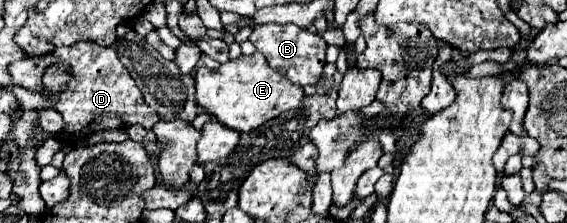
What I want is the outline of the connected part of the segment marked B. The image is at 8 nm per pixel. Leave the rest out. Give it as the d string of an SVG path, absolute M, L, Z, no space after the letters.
M263 24L253 28L253 34L249 40L267 58L269 66L283 72L293 84L307 86L319 80L325 66L325 50L327 50L327 42L319 34L311 34L309 30L303 30L295 24L287 24L287 26Z

